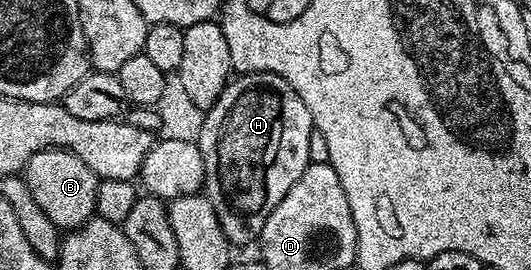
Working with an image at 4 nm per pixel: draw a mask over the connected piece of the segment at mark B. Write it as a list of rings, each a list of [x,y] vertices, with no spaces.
[[[42,150],[34,154],[25,167],[25,177],[29,192],[33,192],[33,200],[37,200],[37,205],[45,211],[45,216],[57,224],[60,231],[70,232],[84,226],[95,214],[95,201],[98,196],[100,179],[95,177],[95,173],[87,167],[77,156],[73,156],[70,150]]]

